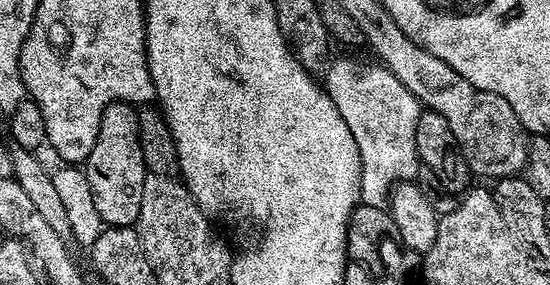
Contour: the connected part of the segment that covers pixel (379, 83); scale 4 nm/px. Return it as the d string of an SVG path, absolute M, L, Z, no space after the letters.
M338 60L328 69L326 90L358 145L360 203L366 207L387 208L392 188L404 180L415 180L416 171L422 165L416 152L416 130L422 108L390 68L379 61L371 62Z

